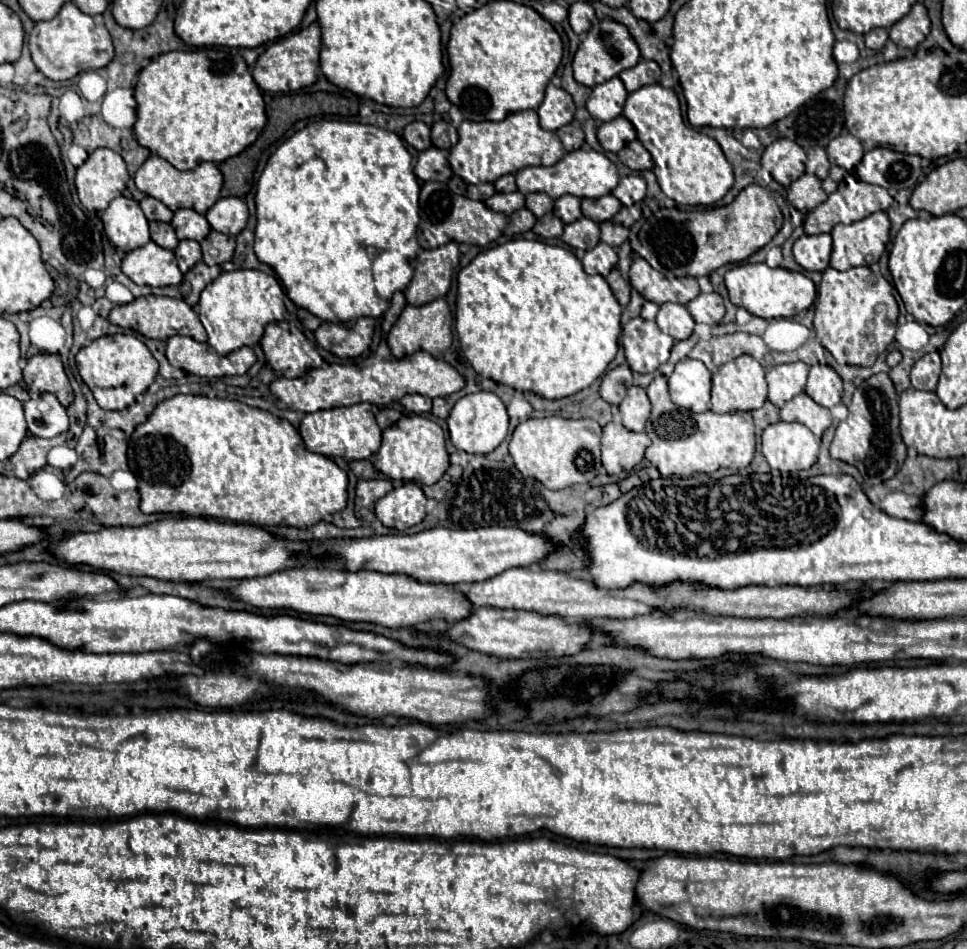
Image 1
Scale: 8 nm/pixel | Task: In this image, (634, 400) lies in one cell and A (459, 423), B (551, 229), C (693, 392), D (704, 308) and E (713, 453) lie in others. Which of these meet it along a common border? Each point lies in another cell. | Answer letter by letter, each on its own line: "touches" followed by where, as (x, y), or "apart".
A: apart
B: apart
C: apart
D: apart
E: touches (650, 408)

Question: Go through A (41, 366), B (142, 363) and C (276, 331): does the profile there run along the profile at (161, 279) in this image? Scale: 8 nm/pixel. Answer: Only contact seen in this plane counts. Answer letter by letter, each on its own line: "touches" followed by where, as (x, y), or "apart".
A: apart
B: apart
C: apart

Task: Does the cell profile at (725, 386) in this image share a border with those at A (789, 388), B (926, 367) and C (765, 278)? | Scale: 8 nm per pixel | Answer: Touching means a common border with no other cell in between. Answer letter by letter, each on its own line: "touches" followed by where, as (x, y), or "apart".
A: touches (766, 383)
B: apart
C: apart

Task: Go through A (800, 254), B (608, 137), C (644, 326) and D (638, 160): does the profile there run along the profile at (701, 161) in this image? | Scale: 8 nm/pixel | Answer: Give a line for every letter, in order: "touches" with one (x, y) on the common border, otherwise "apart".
A: apart
B: touches (631, 124)
C: apart
D: touches (648, 151)

